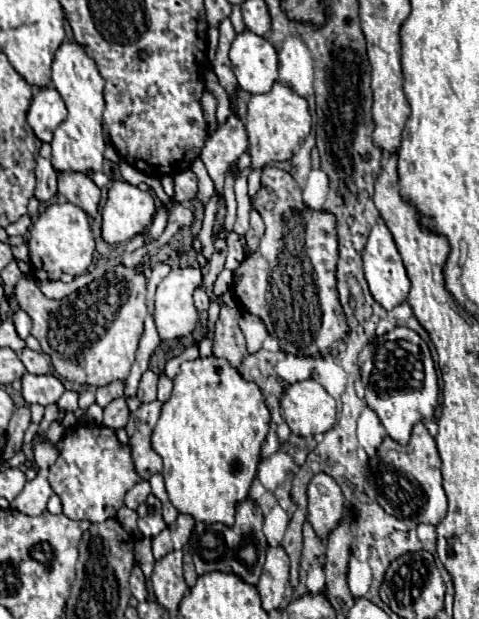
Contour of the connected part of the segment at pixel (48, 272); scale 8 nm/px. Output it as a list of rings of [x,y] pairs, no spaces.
[[[71,202],[49,204],[45,212],[39,214],[37,220],[33,222],[27,246],[29,246],[31,276],[39,282],[57,280],[61,274],[71,276],[85,274],[95,252],[95,240],[89,228],[89,218],[81,208],[73,206]]]

